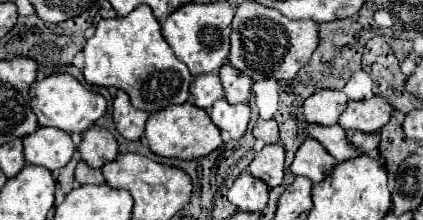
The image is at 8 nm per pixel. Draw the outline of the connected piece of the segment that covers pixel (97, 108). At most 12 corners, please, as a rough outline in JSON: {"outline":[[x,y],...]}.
{"outline":[[69,73],[31,87],[39,125],[87,131],[107,99]]}

